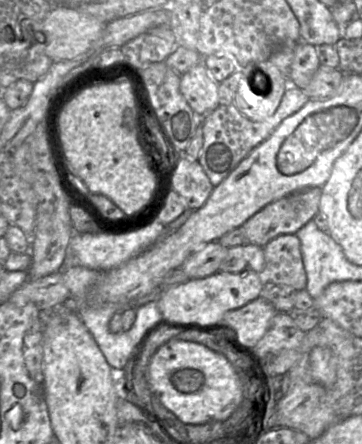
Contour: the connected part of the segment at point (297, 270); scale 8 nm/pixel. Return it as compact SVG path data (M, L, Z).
M296 233L277 236L264 246L265 268L262 273L268 284L305 289L307 275L301 253L301 241Z

